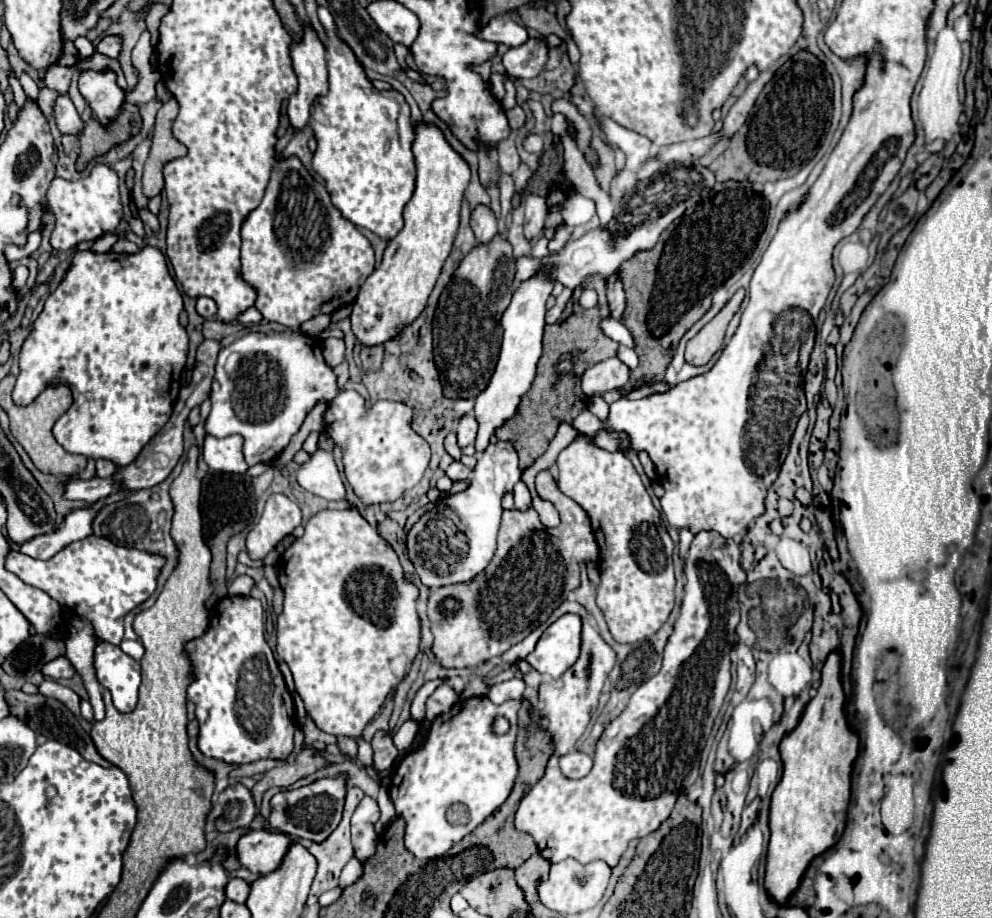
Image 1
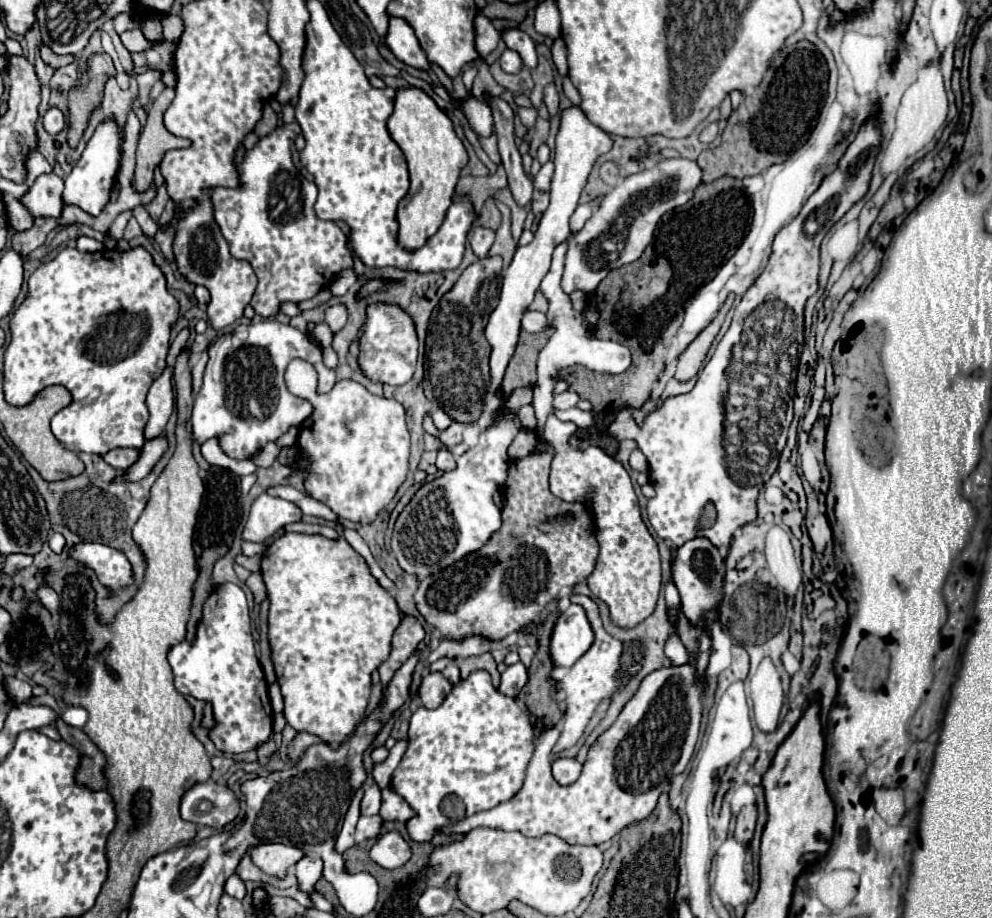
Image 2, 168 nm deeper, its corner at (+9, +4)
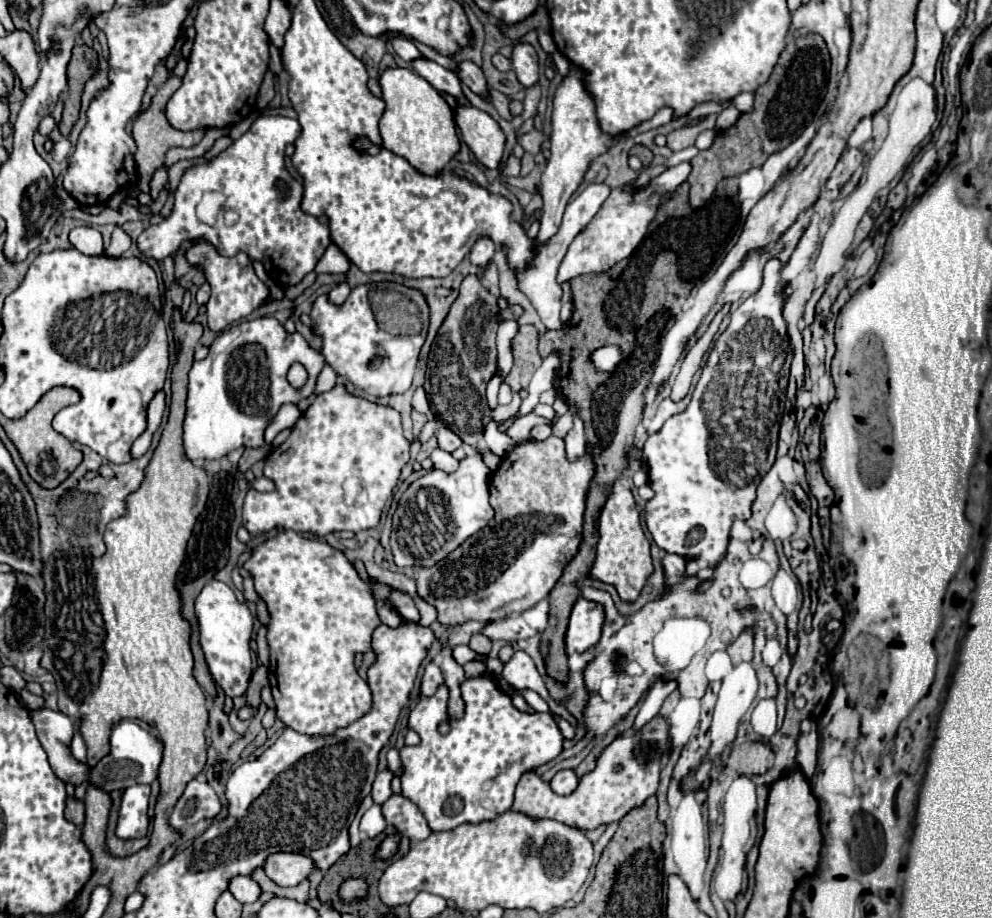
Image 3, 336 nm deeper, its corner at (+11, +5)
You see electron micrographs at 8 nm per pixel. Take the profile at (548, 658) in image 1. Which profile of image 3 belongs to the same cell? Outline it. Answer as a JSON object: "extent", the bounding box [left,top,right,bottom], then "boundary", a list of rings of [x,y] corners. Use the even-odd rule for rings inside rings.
{"extent":[567,596,605,654],"boundary":[[[583,596],[575,602],[567,628],[567,654],[585,652],[595,646],[601,638],[601,628],[605,622],[605,612],[599,602],[585,600]]]}

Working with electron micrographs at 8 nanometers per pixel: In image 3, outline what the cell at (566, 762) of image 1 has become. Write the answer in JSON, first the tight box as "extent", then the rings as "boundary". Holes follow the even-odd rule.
{"extent":[551,770,577,796],"boundary":[[[561,770],[551,780],[551,790],[559,796],[569,796],[577,788],[577,776],[573,770]]]}

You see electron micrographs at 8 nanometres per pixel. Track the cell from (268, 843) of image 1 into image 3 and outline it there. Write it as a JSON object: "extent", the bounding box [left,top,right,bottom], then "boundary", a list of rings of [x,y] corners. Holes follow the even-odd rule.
{"extent":[263,852,315,886],"boundary":[[[279,852],[271,854],[263,868],[277,886],[297,886],[307,880],[307,876],[315,870],[315,864],[309,856]]]}

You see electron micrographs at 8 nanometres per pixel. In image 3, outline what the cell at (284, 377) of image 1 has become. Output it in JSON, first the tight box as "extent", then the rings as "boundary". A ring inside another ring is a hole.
{"extent":[183,316,325,462],"boundary":[[[273,316],[241,322],[226,329],[215,338],[209,351],[219,356],[215,356],[215,360],[207,356],[201,362],[193,362],[189,372],[183,448],[193,462],[223,458],[227,452],[241,446],[263,446],[263,432],[271,416],[275,416],[281,404],[297,404],[307,398],[315,390],[317,374],[325,364],[319,350],[311,348],[299,332],[289,334]],[[293,362],[311,362],[311,380],[301,388],[293,388],[287,382],[287,370]]]}

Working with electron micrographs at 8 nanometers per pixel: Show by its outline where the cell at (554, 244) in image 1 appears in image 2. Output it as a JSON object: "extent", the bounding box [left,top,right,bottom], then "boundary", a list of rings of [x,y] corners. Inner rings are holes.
{"extent":[485,107,613,395],"boundary":[[[571,107],[571,109],[563,111],[561,127],[559,127],[555,143],[557,143],[557,147],[555,147],[555,159],[553,159],[555,161],[555,175],[553,175],[553,183],[551,183],[551,203],[539,221],[539,229],[535,231],[535,239],[527,247],[517,247],[515,257],[503,275],[499,305],[491,313],[487,329],[485,329],[487,341],[491,345],[491,385],[489,385],[491,395],[495,395],[503,383],[509,361],[519,345],[521,319],[527,313],[527,305],[533,301],[537,285],[541,283],[541,279],[547,275],[547,271],[551,267],[551,255],[553,255],[555,247],[571,237],[569,217],[579,203],[579,195],[581,195],[581,189],[587,181],[587,175],[589,175],[593,163],[597,161],[597,157],[607,153],[613,145],[609,135],[603,129],[599,129],[597,125],[593,125],[579,107]]]}

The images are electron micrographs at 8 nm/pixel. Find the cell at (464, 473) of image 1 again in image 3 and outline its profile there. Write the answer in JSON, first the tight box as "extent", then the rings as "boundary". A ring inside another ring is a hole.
{"extent":[431,448,459,472],"boundary":[[[439,448],[433,450],[431,462],[433,462],[433,468],[443,470],[443,472],[455,472],[455,470],[459,468],[459,462],[457,462],[449,452],[443,452],[443,450],[439,450]]]}

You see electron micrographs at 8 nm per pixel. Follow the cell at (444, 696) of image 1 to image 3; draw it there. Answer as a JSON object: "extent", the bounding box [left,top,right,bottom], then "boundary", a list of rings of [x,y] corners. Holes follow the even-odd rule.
{"extent":[421,662,443,696],"boundary":[[[429,662],[425,666],[425,674],[423,674],[423,682],[421,682],[421,694],[431,696],[437,690],[437,686],[441,686],[441,684],[443,684],[443,674],[441,674],[439,666]]]}

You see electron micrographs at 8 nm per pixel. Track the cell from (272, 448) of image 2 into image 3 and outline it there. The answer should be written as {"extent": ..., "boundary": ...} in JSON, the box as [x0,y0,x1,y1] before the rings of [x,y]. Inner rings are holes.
{"extent":[265,404,301,444],"boundary":[[[283,404],[283,406],[279,408],[279,412],[275,414],[275,418],[269,422],[267,430],[265,430],[265,442],[271,444],[273,438],[275,438],[281,430],[293,428],[293,424],[295,424],[295,420],[299,420],[299,416],[301,416],[301,412],[299,412],[299,408],[297,408],[295,404]]]}

